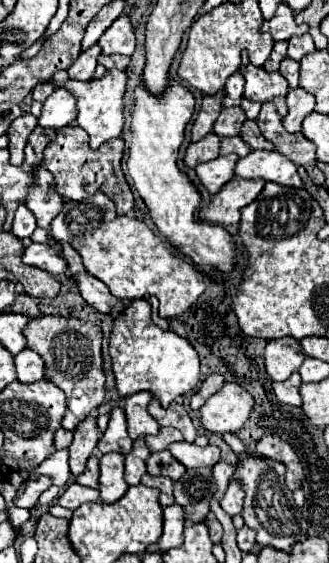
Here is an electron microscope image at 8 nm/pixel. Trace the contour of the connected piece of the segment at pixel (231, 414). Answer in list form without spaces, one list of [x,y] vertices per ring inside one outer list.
[[[225,383],[219,393],[215,393],[201,407],[201,425],[215,433],[237,433],[243,429],[249,413],[253,409],[253,397],[237,383]]]

